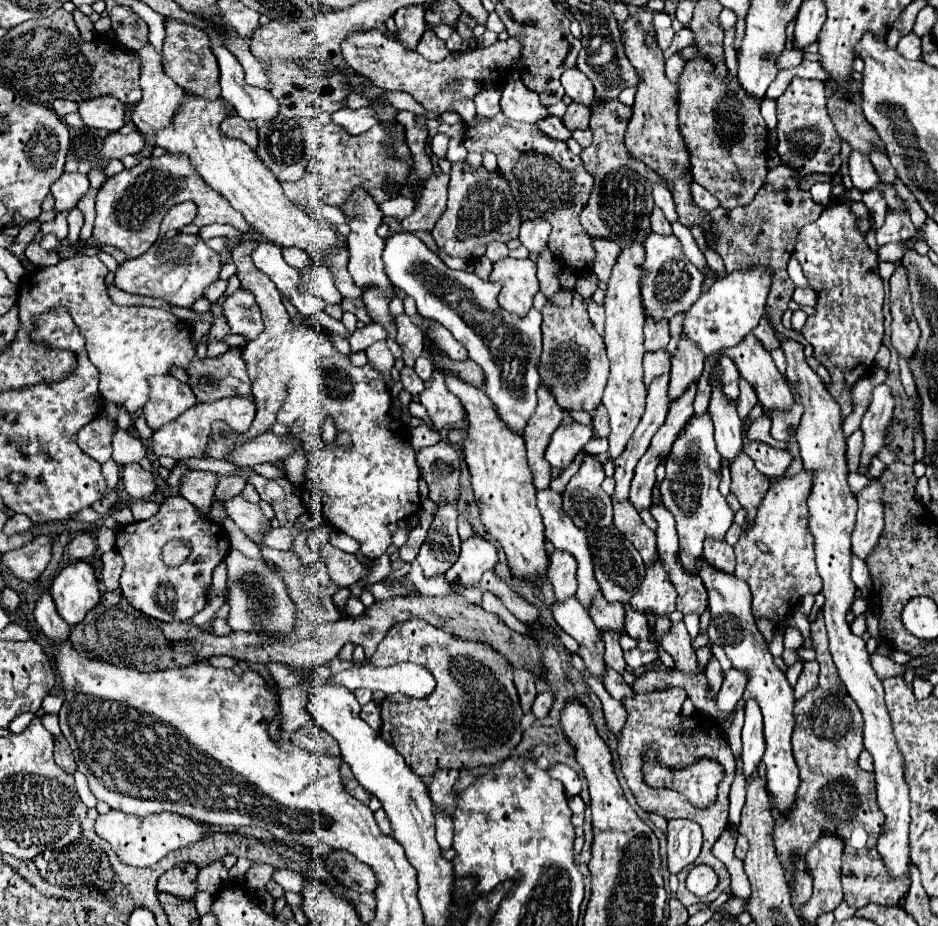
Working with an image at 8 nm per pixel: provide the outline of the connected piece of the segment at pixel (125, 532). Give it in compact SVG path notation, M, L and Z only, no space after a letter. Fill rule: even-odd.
M168 497L148 521L124 525L116 533L116 547L126 563L120 575L120 591L128 603L158 621L186 621L204 609L204 591L210 587L214 567L228 555L230 541L222 525L200 519L196 507L184 497ZM172 539L186 539L192 547L188 559L178 567L162 561L162 547Z

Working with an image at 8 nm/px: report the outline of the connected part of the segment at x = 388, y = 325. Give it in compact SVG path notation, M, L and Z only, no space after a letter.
M356 189L354 195L350 197L350 201L346 205L342 205L342 211L352 219L350 223L350 235L348 235L348 273L352 275L356 287L362 289L362 301L366 305L366 311L372 319L372 323L378 323L386 329L388 337L384 339L384 343L388 345L388 349L392 351L392 355L396 359L402 359L402 351L400 345L396 343L396 321L394 315L390 313L390 301L396 297L396 287L392 285L392 281L384 275L384 265L382 265L382 251L384 251L384 241L378 237L376 229L382 223L382 213L378 209L378 205L374 203L374 199L370 195L366 195L362 189Z

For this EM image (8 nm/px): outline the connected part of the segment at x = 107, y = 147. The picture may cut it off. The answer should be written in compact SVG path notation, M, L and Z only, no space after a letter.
M132 131L130 135L120 135L120 133L110 133L104 141L104 147L98 151L94 159L79 161L78 171L88 175L92 167L98 167L100 171L106 169L106 163L110 159L122 159L126 155L138 155L146 145L146 137L138 131Z

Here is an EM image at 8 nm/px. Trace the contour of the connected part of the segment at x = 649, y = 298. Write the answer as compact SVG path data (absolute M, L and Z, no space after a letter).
M654 233L644 241L644 249L646 249L646 261L642 267L644 275L640 279L640 291L646 317L672 319L676 313L686 313L688 307L702 295L704 275L692 265L690 259L684 257L680 243L674 235L662 237Z

